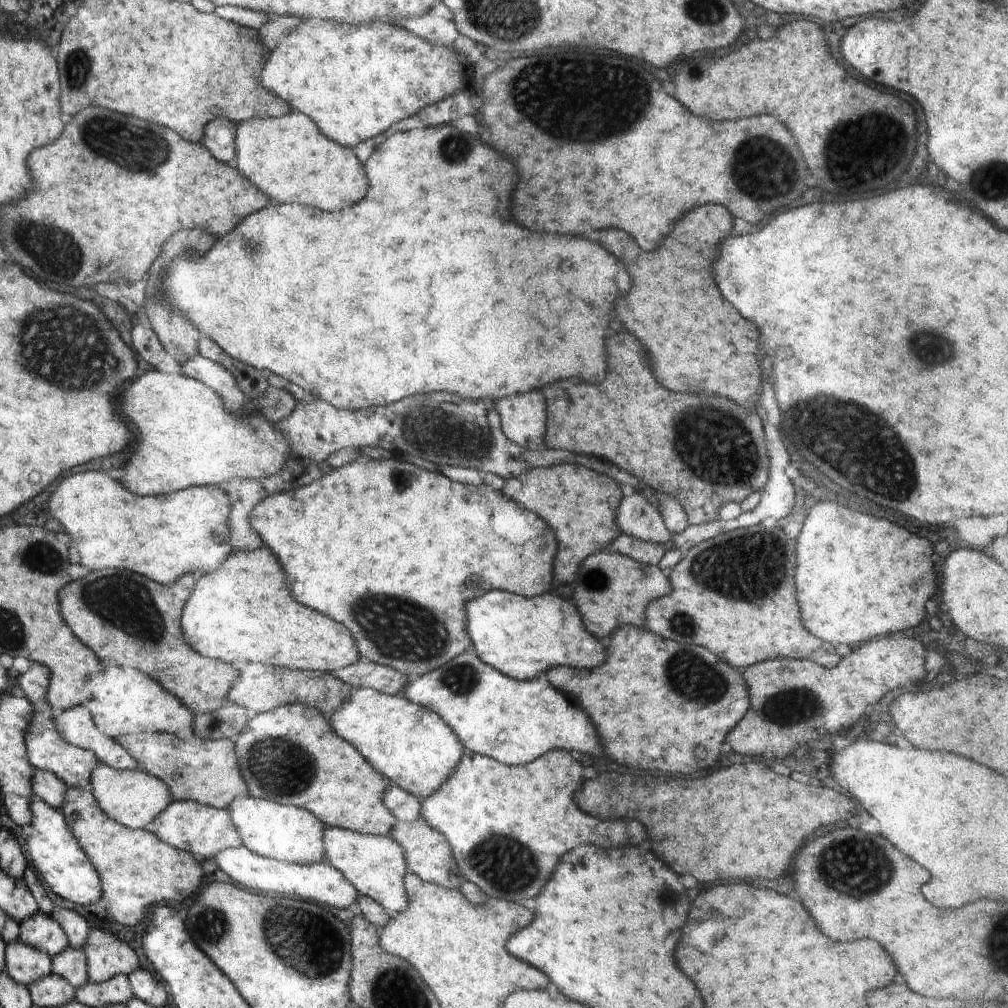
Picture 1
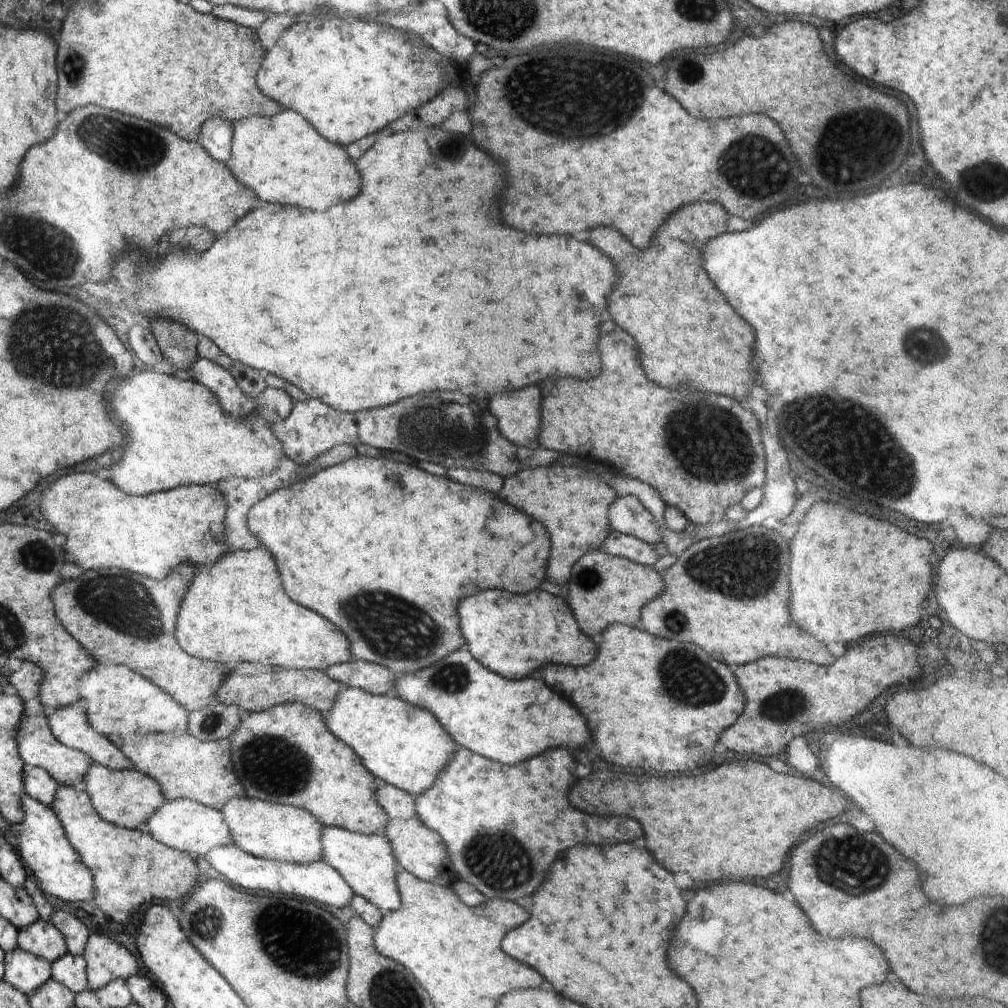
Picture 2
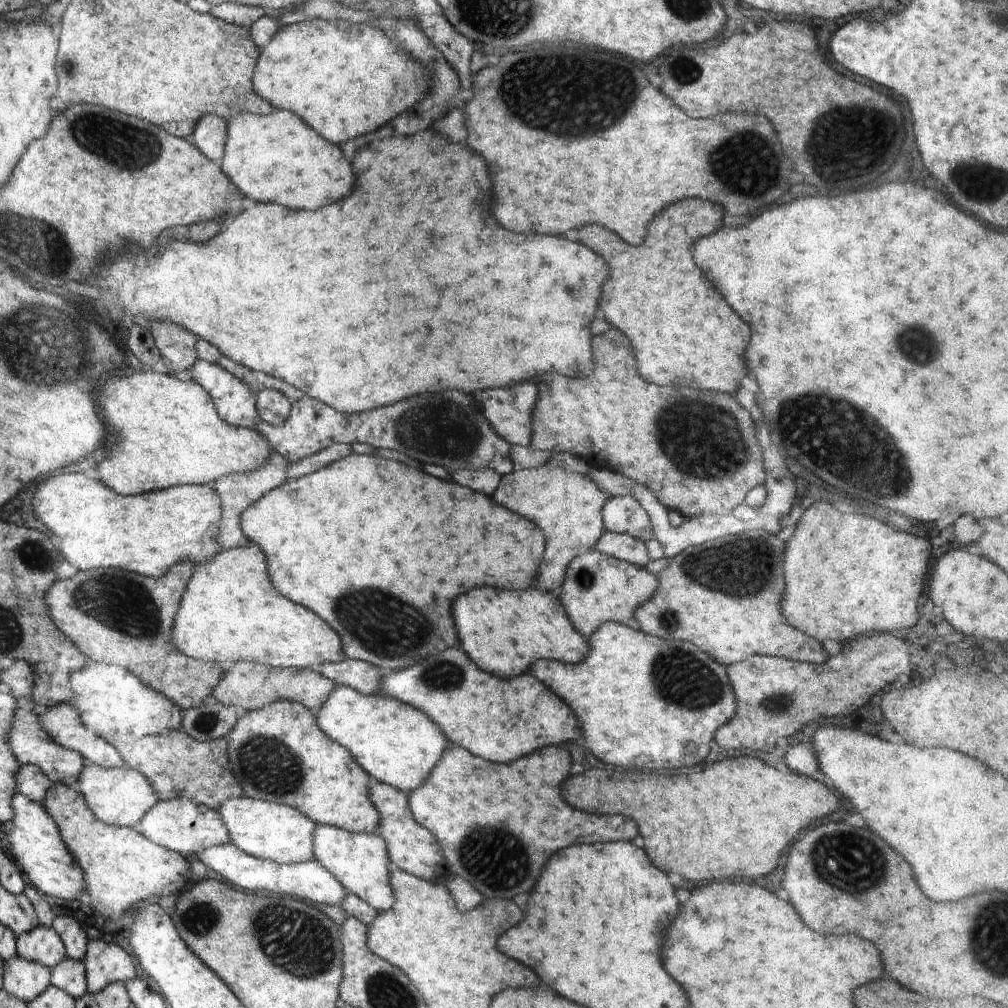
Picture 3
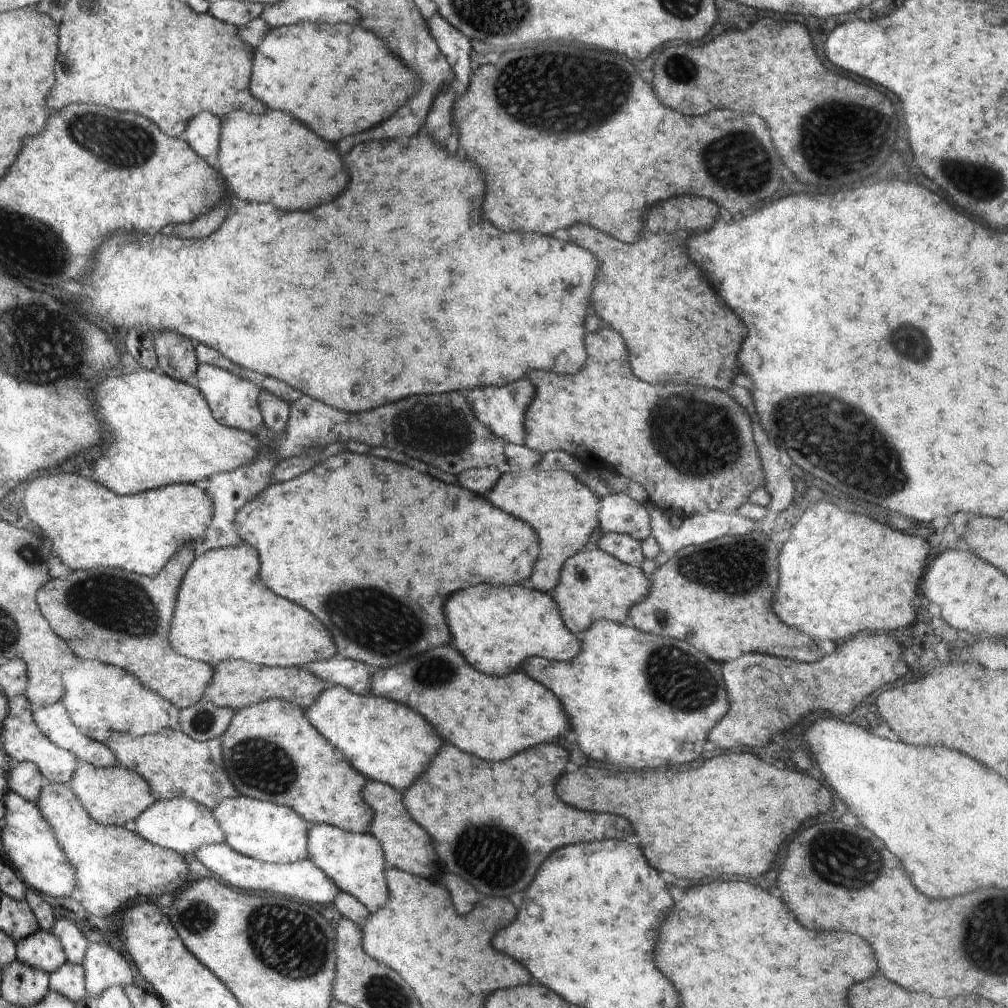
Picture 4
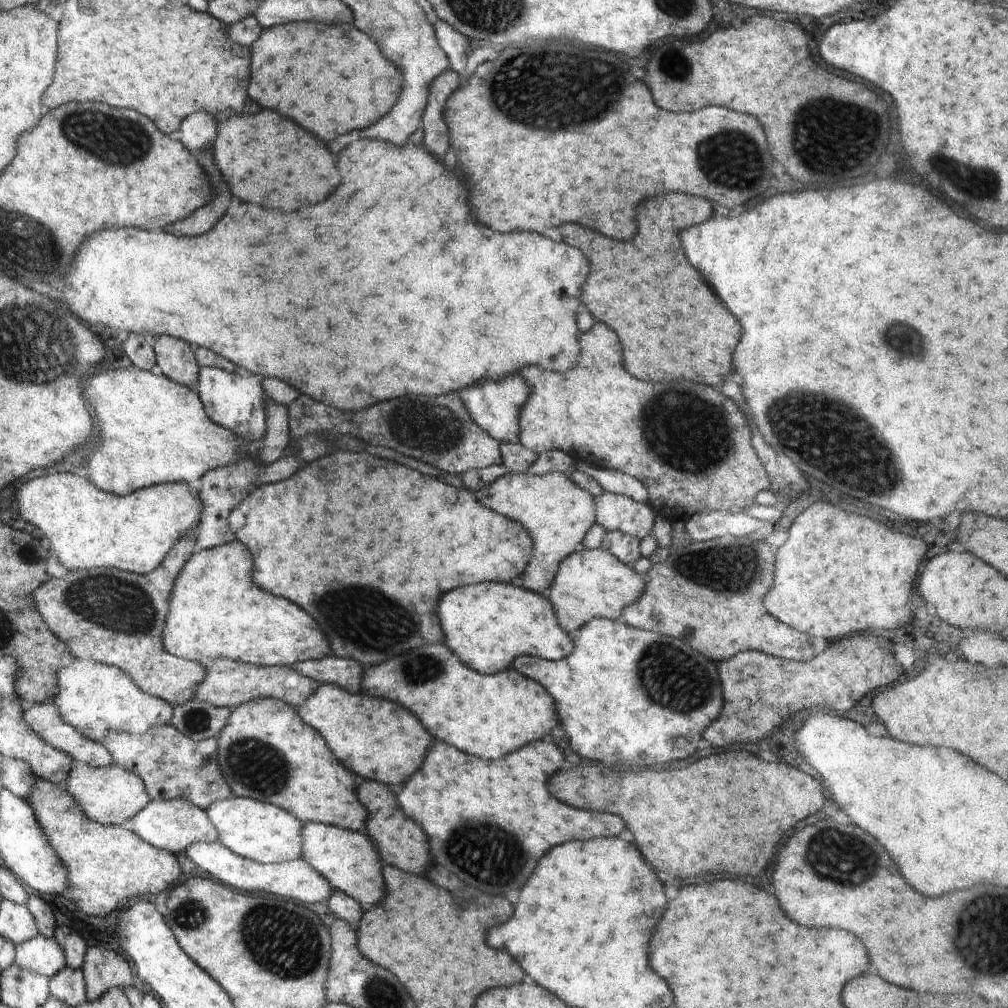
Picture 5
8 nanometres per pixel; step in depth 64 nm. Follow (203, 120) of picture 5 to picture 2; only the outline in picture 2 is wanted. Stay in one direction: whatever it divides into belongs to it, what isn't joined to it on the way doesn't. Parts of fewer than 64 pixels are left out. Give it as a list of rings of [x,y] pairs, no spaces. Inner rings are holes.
[[[210,118],[200,128],[200,144],[206,152],[220,163],[228,162],[230,158],[230,144],[232,144],[232,122],[222,118]]]

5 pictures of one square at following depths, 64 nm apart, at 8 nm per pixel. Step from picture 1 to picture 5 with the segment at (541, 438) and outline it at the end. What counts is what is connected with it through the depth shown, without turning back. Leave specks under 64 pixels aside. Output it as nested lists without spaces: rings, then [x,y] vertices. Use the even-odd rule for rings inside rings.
[[[507,376],[501,381],[483,380],[456,391],[472,420],[497,441],[519,443],[519,416],[527,401],[526,382],[518,376]]]

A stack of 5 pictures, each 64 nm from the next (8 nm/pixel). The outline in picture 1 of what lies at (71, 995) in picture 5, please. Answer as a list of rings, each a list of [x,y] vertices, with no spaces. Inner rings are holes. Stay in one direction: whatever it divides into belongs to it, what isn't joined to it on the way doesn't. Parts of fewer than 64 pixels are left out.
[[[68,945],[64,952],[52,957],[52,972],[64,977],[75,989],[88,982],[87,958],[83,947]]]

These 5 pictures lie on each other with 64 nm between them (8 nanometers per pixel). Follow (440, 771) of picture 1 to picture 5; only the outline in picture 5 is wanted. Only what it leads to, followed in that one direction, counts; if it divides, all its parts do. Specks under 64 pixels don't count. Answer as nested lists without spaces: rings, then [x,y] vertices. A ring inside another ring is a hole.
[[[330,683],[321,684],[312,696],[296,708],[300,718],[318,731],[336,758],[361,779],[380,781],[394,789],[399,788],[423,764],[433,740],[427,728],[407,708],[394,701],[362,693],[351,693]]]

